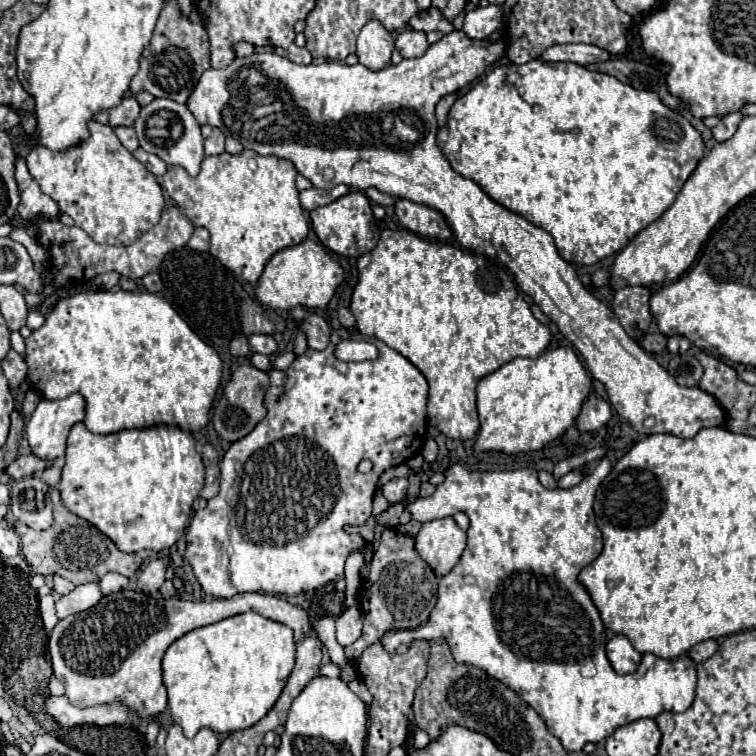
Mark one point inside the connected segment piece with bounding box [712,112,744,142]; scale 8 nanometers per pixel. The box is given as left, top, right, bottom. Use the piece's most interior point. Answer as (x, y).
(728, 124)

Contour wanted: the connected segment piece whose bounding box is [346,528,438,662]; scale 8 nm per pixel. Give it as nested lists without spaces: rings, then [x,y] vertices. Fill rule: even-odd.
[[[386,528],[382,532],[380,546],[372,556],[370,576],[362,586],[360,604],[362,610],[366,610],[364,632],[354,644],[346,646],[346,658],[350,662],[356,662],[360,654],[366,650],[366,646],[380,640],[380,636],[388,630],[418,628],[420,624],[424,624],[436,604],[436,588],[438,588],[438,578],[432,572],[432,568],[418,556],[414,540],[410,536]],[[386,600],[390,600],[390,604]]]

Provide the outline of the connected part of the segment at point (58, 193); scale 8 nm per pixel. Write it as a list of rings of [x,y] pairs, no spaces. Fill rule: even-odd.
[[[92,120],[88,128],[90,138],[66,152],[34,146],[26,156],[28,170],[40,190],[58,204],[60,212],[72,216],[74,224],[84,228],[94,242],[130,246],[158,224],[164,210],[162,188],[156,176],[120,144],[110,126]]]

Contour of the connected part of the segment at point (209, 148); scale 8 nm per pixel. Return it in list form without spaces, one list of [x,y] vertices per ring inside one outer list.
[[[202,126],[204,136],[204,152],[206,156],[216,156],[224,152],[224,134],[214,126]]]

